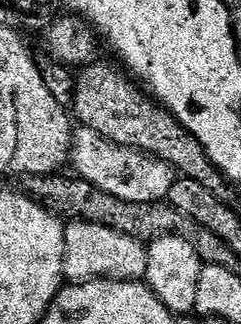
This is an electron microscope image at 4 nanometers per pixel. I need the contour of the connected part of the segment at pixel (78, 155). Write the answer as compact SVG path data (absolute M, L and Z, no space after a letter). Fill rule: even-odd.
M85 127L75 128L72 150L72 169L81 180L124 199L124 203L152 203L166 201L176 180L174 169L159 157L150 157L138 149L129 149L123 145L104 139L96 131Z

